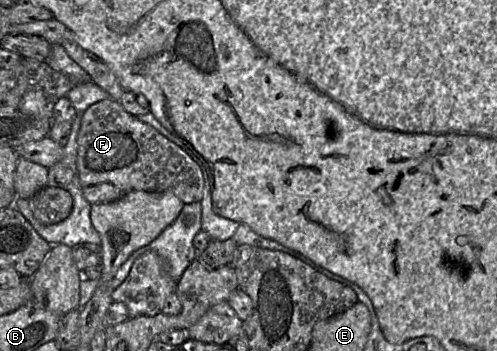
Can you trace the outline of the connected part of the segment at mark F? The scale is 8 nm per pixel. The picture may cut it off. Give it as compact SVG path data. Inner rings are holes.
M115 99L99 101L83 112L78 134L77 168L83 195L91 205L114 202L134 191L169 191L185 204L200 202L203 197L205 179L199 163L184 148L128 113Z

